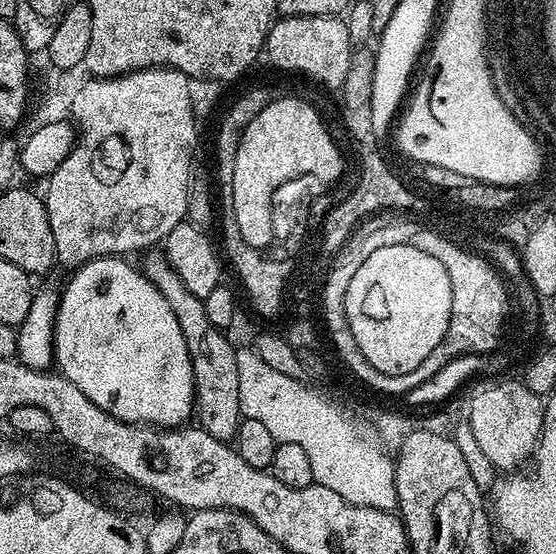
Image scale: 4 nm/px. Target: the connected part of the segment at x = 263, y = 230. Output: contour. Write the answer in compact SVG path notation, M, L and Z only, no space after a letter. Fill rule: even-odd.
M285 96L282 100L274 98L243 130L238 152L235 154L233 204L236 225L239 226L242 236L245 236L250 244L265 243L269 239L269 231L272 230L272 196L276 191L301 175L324 175L326 168L333 167L340 156L341 152L337 149L332 134L325 129L320 114L307 101L296 100L293 96Z

